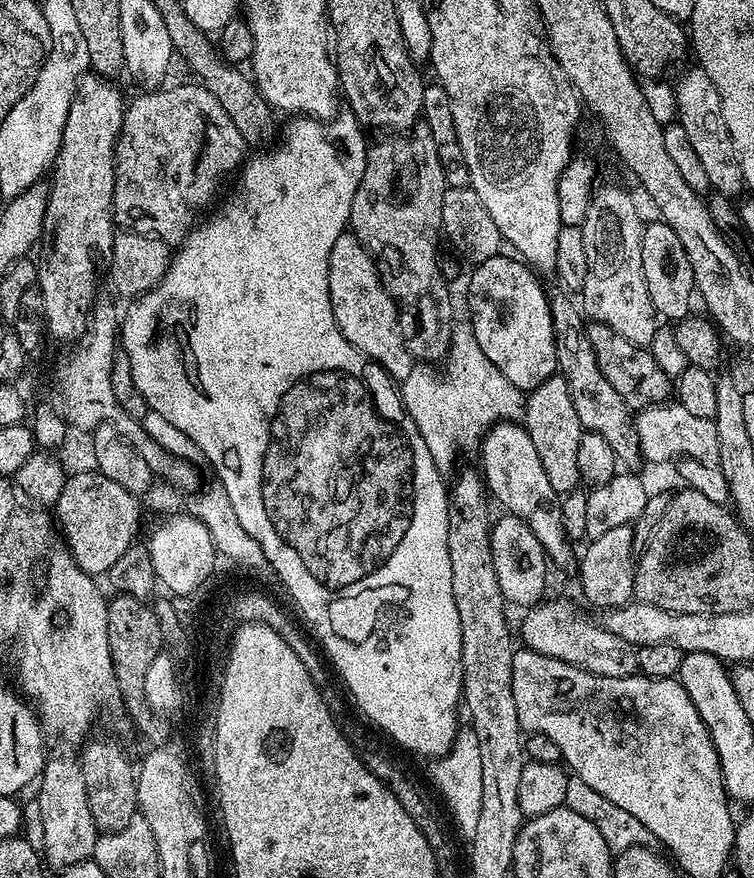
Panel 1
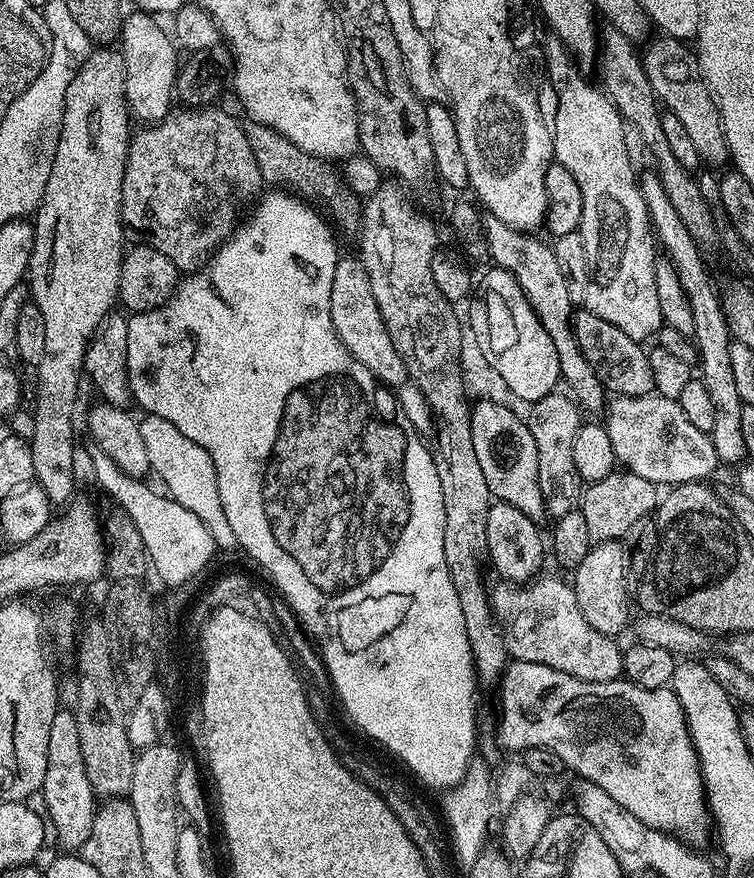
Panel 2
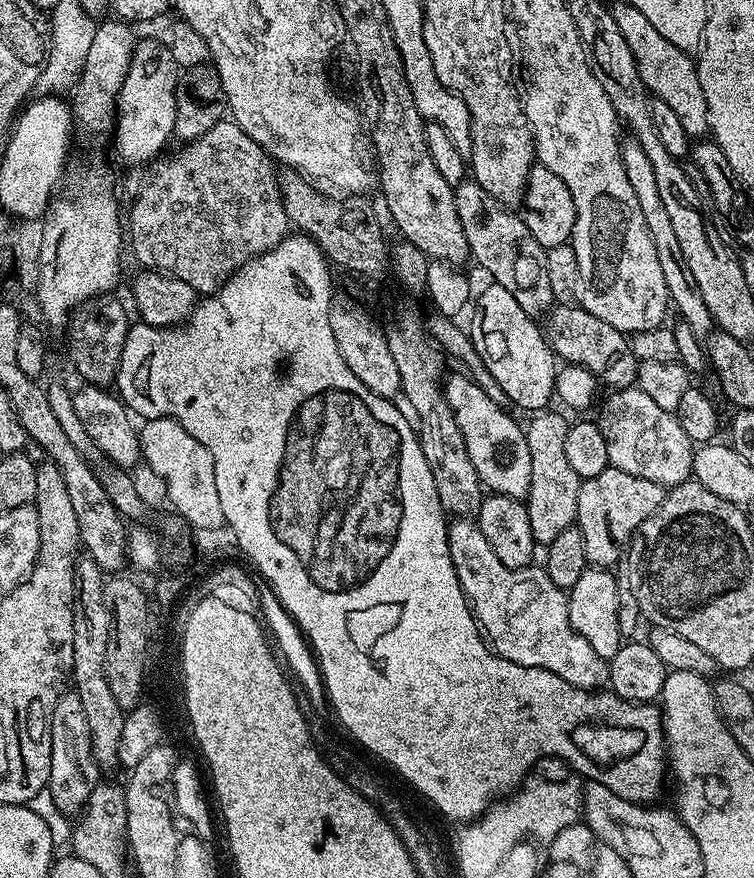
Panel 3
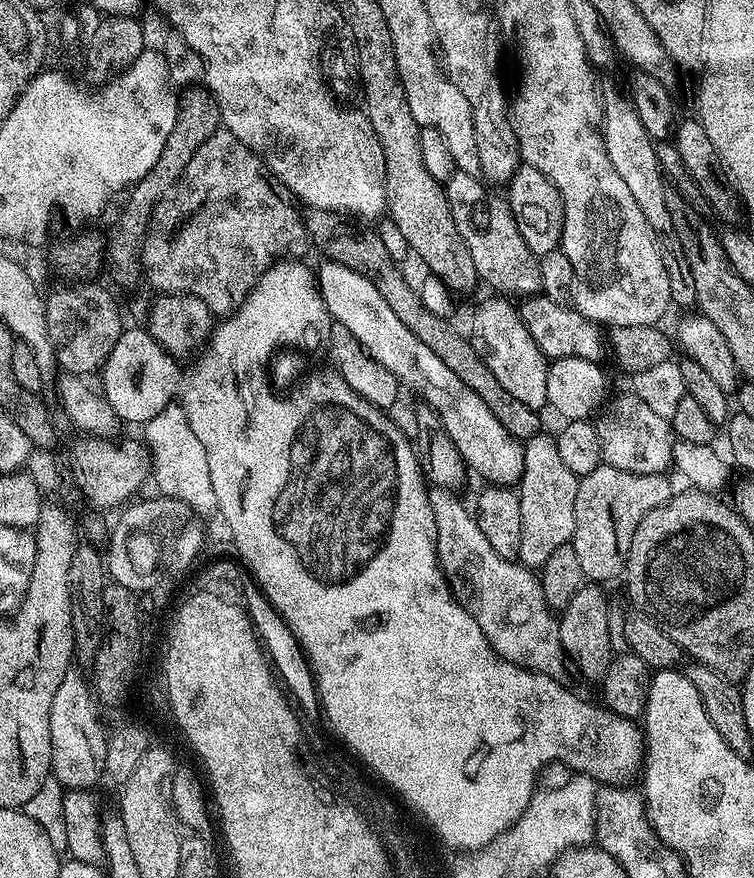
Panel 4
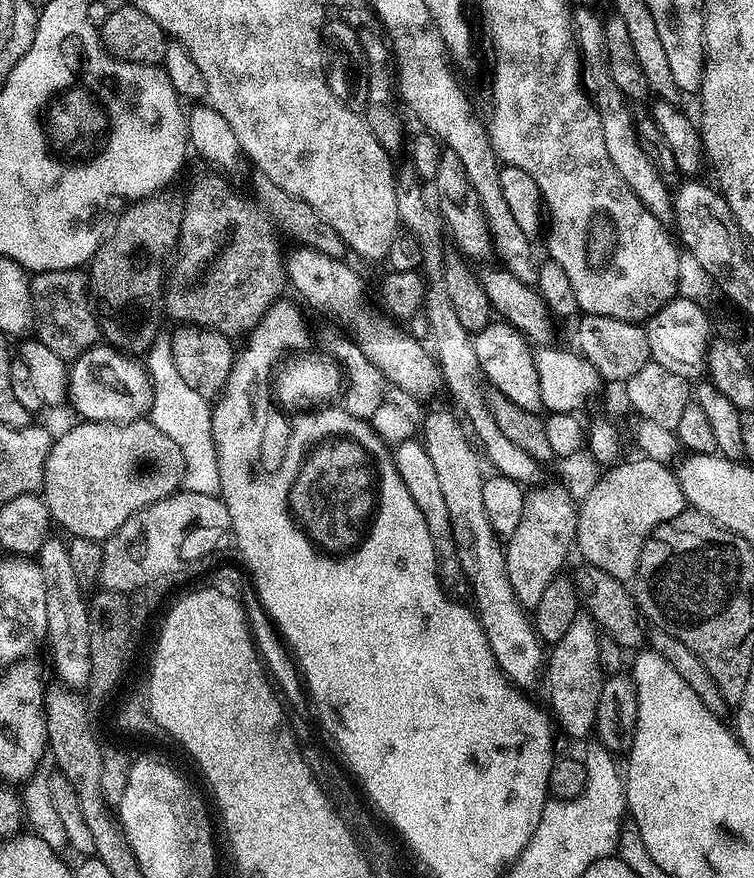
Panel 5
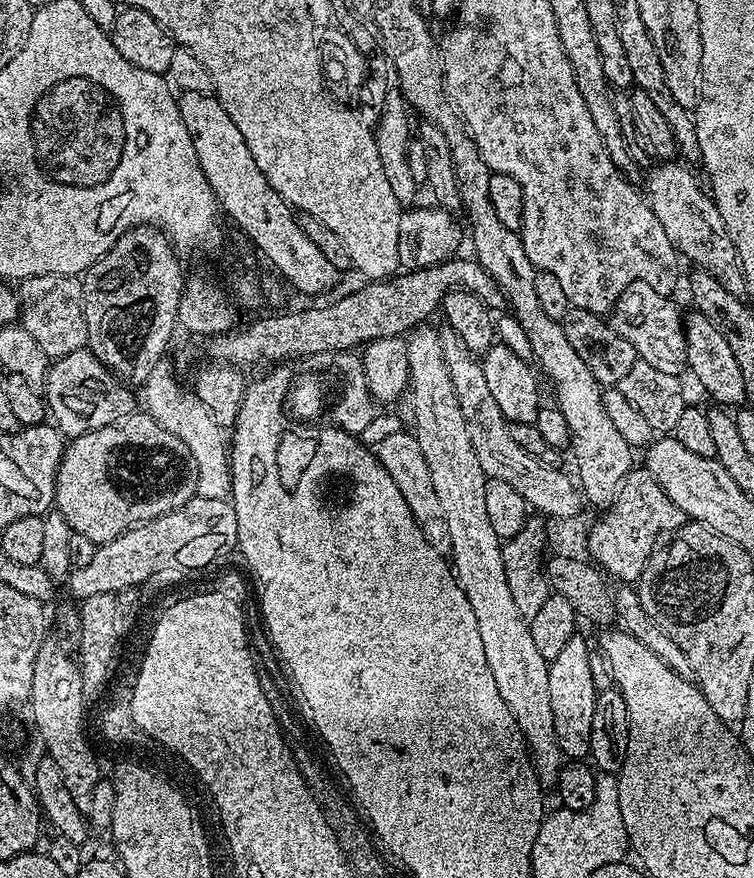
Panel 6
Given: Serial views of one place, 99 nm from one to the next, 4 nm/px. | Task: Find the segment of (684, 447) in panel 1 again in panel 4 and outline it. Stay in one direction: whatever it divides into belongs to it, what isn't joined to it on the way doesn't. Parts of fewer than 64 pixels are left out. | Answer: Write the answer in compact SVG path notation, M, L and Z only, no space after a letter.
M634 394L627 395L618 397L614 402L612 400L595 417L594 423L598 430L598 446L602 446L603 463L618 470L630 470L634 474L667 473L672 462L674 439L670 421L662 418L662 414L654 414L654 410L650 410L650 406L642 402L642 398Z

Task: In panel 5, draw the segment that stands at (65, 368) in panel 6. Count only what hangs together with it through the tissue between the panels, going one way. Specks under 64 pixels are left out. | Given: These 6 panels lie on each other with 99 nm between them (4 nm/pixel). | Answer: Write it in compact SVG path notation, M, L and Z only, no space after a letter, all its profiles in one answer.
M104 342L71 361L68 386L70 405L80 415L77 417L84 420L129 424L145 419L151 410L152 380L148 369L135 355L121 352Z

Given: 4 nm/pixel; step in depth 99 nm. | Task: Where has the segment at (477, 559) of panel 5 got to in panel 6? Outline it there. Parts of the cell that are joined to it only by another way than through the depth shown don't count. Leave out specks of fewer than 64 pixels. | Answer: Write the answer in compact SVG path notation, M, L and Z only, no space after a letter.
M419 326L413 328L406 336L406 354L408 355L408 382L410 385L410 396L412 392L412 424L414 435L418 446L422 446L422 458L426 458L426 466L430 466L430 478L434 481L434 491L438 494L440 504L442 506L442 514L446 518L446 530L448 531L448 548L450 555L450 564L456 574L456 580L462 586L462 590L466 594L466 602L470 602L470 610L474 610L474 618L478 622L478 635L482 637L482 651L486 654L486 663L490 666L490 674L494 674L494 682L498 686L498 694L502 694L502 702L506 702L506 706L510 706L510 714L514 714L514 722L518 722L518 730L522 730L524 740L528 744L528 754L532 757L532 764L536 767L536 776L540 779L541 785L555 785L558 774L566 758L560 753L558 746L558 738L554 734L554 714L550 711L550 674L548 673L549 661L542 658L542 654L538 654L537 648L534 646L534 638L530 638L530 630L528 629L529 621L518 610L518 606L514 606L514 594L510 594L510 582L506 582L506 570L504 569L504 550L502 541L498 534L494 534L494 525L490 522L490 518L486 514L486 485L488 477L485 476L482 466L478 464L478 457L474 454L474 447L471 446L469 431L466 430L466 421L462 416L461 407L458 406L457 395L454 390L454 383L451 382L450 372L447 370L446 358L443 357L443 346L440 341L440 332L429 326Z

